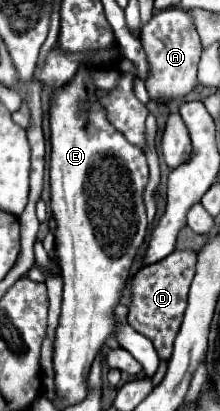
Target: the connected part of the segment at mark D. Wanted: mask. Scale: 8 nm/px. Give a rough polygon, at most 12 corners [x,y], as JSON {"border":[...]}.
{"border":[[195,251],[143,267],[129,323],[169,361],[195,275]]}

